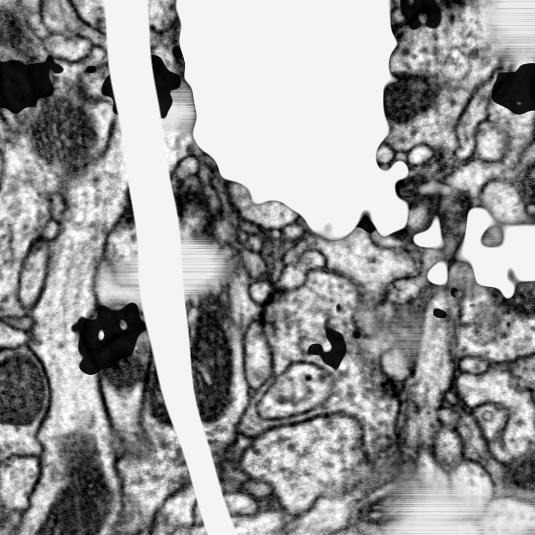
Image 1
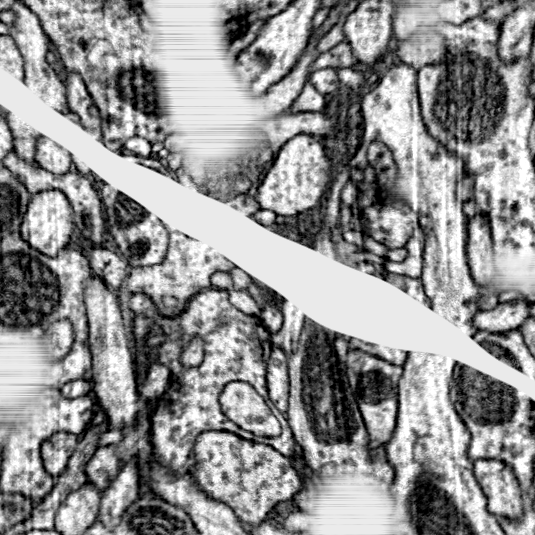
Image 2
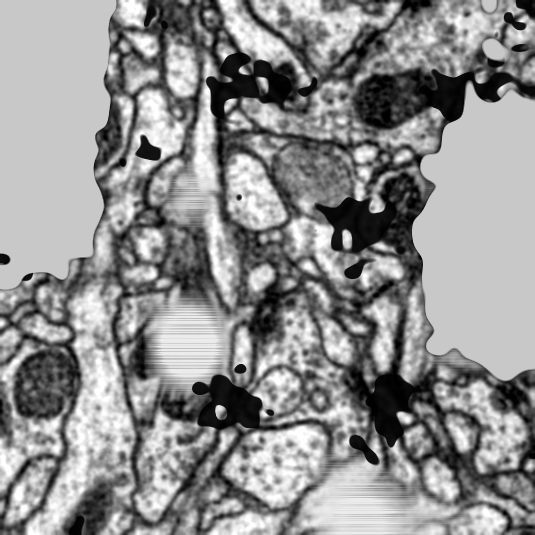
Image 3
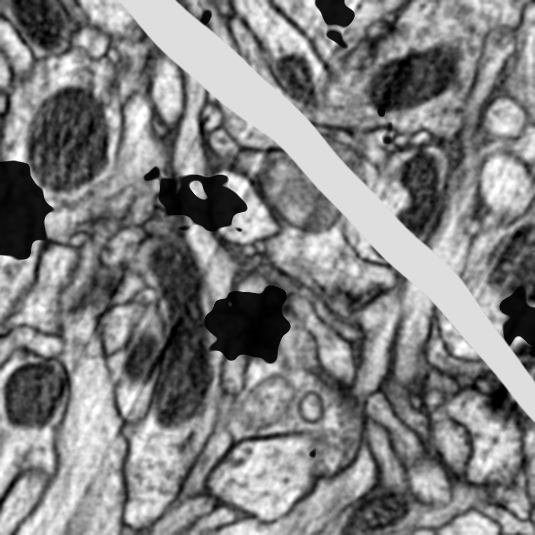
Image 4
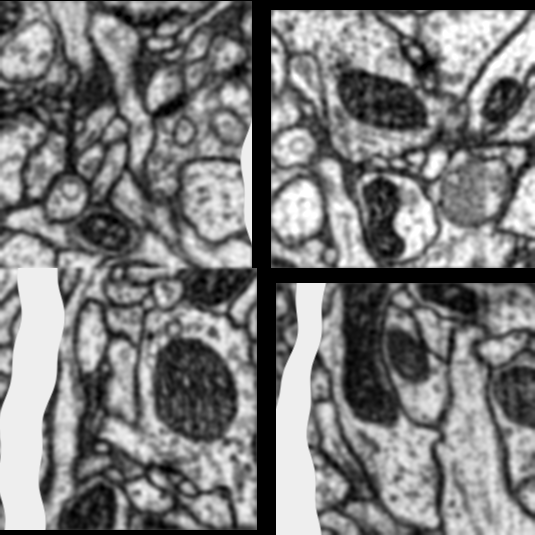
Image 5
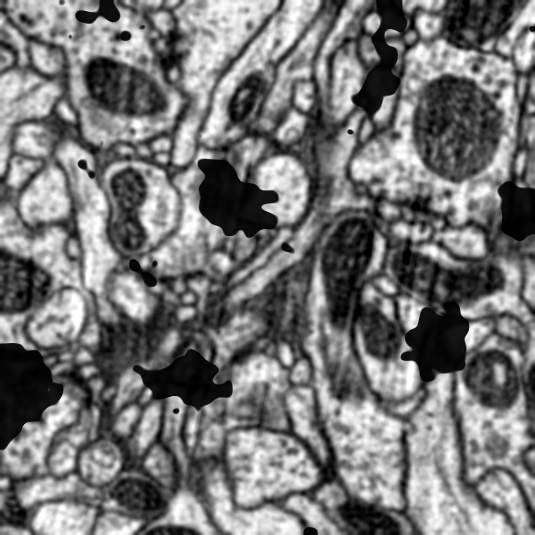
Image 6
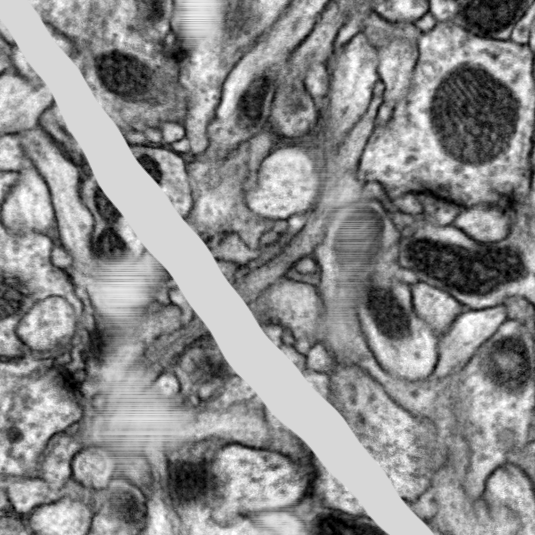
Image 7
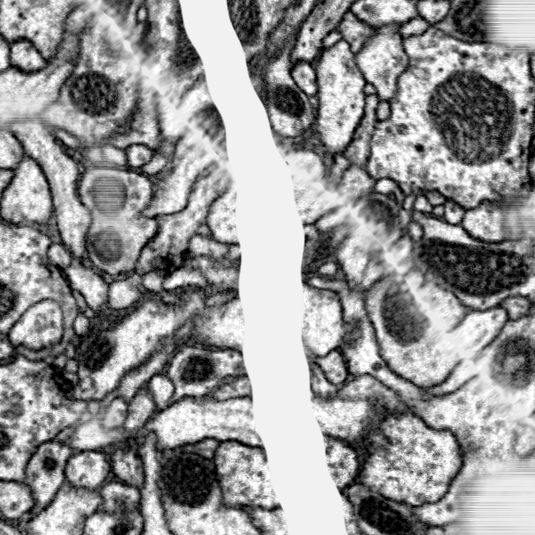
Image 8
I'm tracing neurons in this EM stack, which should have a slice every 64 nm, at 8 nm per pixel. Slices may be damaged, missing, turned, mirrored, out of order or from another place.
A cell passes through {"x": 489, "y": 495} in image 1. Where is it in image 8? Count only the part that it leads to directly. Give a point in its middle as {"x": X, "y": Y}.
{"x": 88, "y": 469}

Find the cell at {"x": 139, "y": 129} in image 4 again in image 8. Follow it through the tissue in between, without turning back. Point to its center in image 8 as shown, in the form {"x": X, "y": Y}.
{"x": 383, "y": 57}

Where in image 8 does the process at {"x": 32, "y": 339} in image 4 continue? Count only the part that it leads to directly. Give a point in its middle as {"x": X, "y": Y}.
{"x": 480, "y": 329}

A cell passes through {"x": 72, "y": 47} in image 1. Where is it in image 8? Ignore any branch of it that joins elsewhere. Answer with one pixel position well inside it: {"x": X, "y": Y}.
{"x": 435, "y": 10}

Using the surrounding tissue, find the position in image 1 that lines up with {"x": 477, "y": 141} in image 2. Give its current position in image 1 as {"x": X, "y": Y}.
{"x": 54, "y": 170}

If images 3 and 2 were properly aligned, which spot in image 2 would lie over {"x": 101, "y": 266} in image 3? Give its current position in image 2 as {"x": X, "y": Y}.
{"x": 442, "y": 250}

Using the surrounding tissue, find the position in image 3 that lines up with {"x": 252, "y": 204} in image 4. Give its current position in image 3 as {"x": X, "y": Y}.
{"x": 266, "y": 189}

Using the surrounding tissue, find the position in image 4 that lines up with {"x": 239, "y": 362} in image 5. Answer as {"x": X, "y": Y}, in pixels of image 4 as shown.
{"x": 19, "y": 110}

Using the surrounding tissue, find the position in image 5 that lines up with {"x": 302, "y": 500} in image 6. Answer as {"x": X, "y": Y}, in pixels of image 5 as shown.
{"x": 333, "y": 515}

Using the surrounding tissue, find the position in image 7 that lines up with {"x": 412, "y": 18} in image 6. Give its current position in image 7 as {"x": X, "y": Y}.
{"x": 428, "y": 6}

